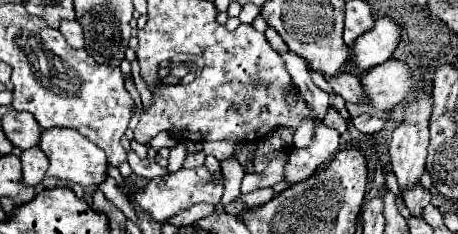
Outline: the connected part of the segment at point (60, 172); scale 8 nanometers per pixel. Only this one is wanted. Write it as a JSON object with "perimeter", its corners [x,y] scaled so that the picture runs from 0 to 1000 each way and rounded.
{"perimeter":[[[127,543],[100,551],[87,577],[83,628],[109,688],[109,714],[100,739],[105,756],[162,774],[162,782],[175,782],[179,799],[214,799],[231,756],[231,697],[236,697],[231,662],[201,603],[188,603],[188,585],[179,585],[166,551],[127,551]]]}

